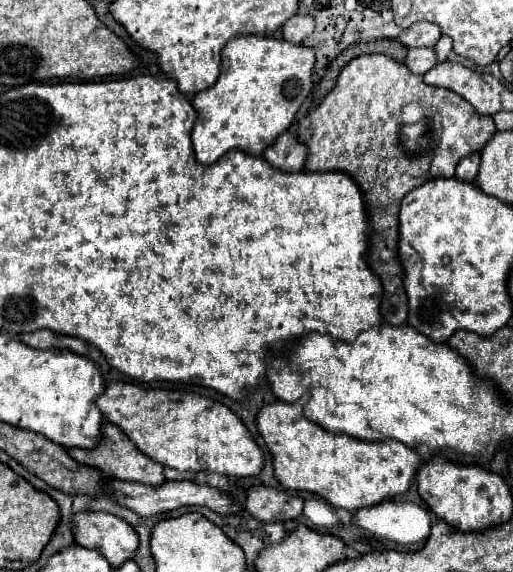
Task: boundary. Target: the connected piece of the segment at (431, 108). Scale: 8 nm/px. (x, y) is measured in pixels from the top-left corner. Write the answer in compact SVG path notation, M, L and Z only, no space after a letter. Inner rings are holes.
M365 54L355 60L351 60L339 74L335 88L325 96L325 100L309 112L299 122L299 134L301 140L309 146L309 162L305 164L307 172L325 172L325 170L341 170L347 172L355 182L361 186L369 216L371 216L371 250L369 250L369 266L371 270L381 278L383 282L383 318L391 326L403 326L407 324L407 292L403 286L403 266L399 260L399 206L401 198L407 196L415 186L423 184L425 180L431 180L435 176L449 178L455 174L455 166L461 158L465 158L471 152L479 152L487 140L495 134L495 124L491 116L483 116L469 106L459 94L447 90L447 88L435 88L423 82L421 74L413 74L403 62L397 62L385 54ZM417 102L425 110L425 124L427 132L425 138L431 140L431 144L425 150L419 150L417 154L407 154L403 142L401 142L401 128L405 126L401 112L407 104Z

